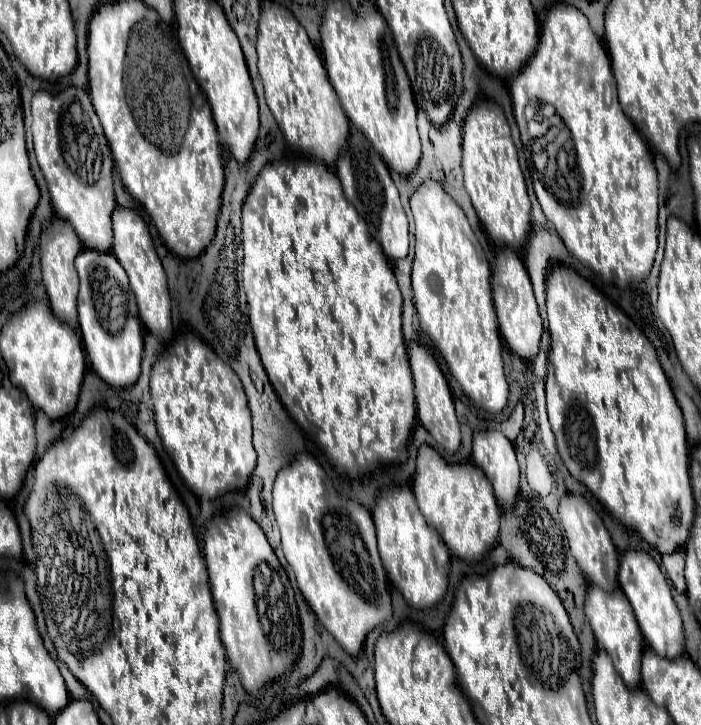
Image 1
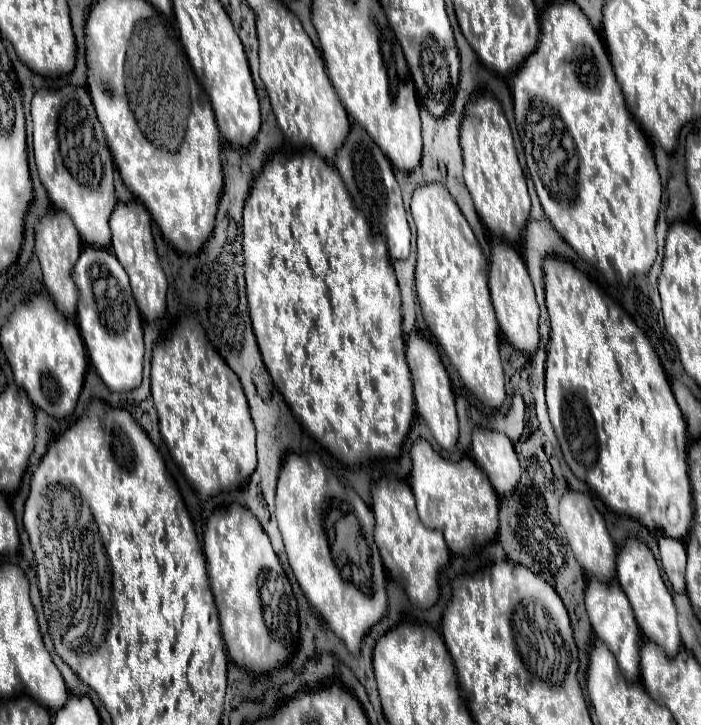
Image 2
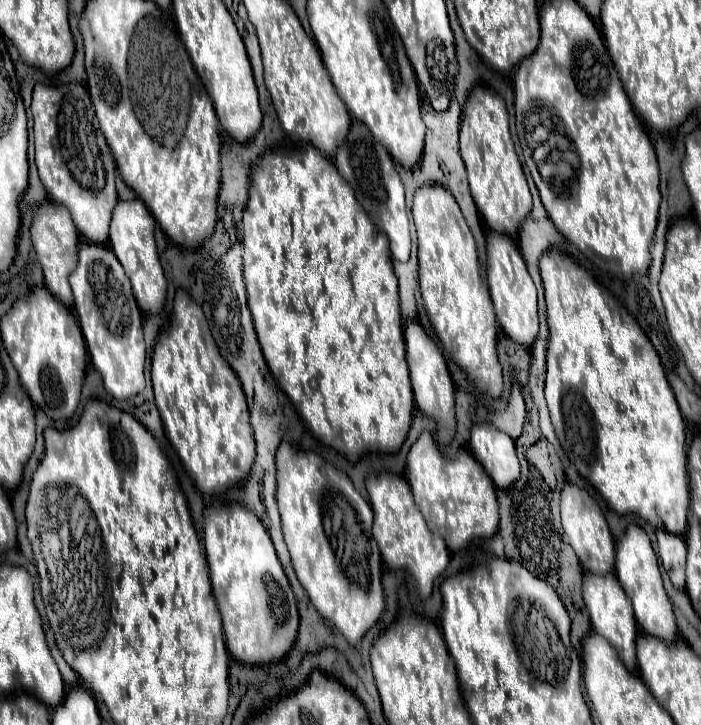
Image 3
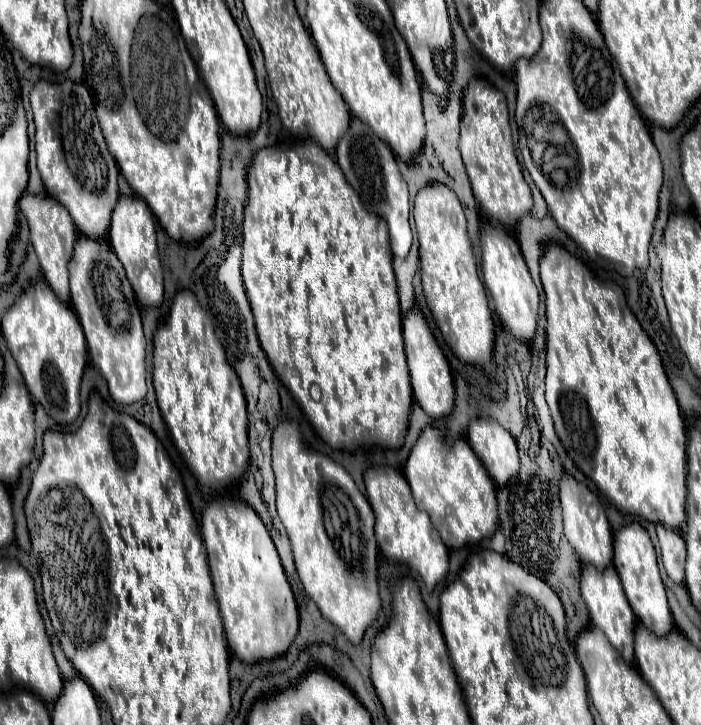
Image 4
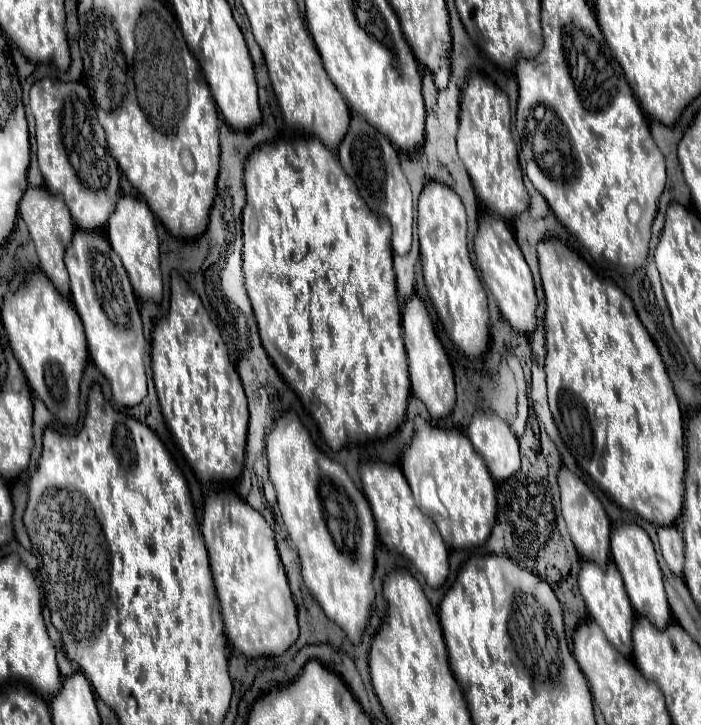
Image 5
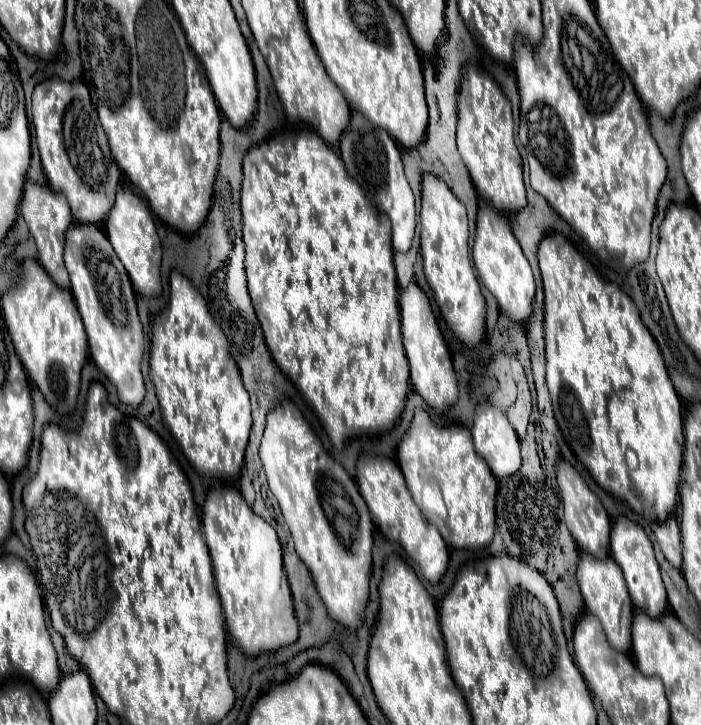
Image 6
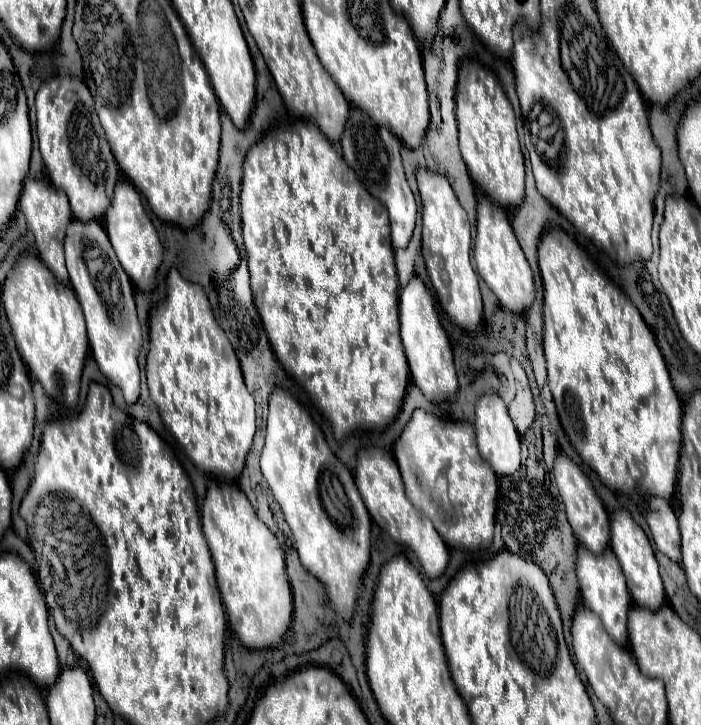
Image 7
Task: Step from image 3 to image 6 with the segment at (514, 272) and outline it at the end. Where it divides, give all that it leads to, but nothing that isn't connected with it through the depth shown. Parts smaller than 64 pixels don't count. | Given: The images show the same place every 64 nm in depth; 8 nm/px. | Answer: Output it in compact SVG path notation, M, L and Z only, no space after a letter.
M486 202L480 204L478 228L476 228L476 238L474 238L474 246L472 246L472 258L474 258L478 276L482 278L484 286L492 292L492 296L498 300L500 310L510 320L514 320L518 324L526 324L532 316L532 304L534 304L532 268L530 268L520 244L512 236L508 218L504 214L496 212Z

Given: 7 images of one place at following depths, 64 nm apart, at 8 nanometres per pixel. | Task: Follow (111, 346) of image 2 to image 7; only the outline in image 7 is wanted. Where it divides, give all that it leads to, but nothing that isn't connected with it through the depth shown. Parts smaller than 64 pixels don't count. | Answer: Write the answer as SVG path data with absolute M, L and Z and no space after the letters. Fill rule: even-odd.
M74 220L66 232L64 252L66 252L66 268L70 274L70 286L78 298L84 318L86 318L86 330L88 330L92 356L94 356L100 372L114 386L118 386L122 390L124 400L128 404L136 404L140 398L138 354L142 348L142 332L140 332L140 322L136 324L132 280L128 280L128 274L122 270L120 262L116 260L116 254L110 246L106 232L102 232L102 228L96 220L92 220L92 222ZM90 250L102 252L100 256L92 258L94 262L98 260L98 264L94 264L94 268L100 268L100 270L96 270L96 272L90 272L90 264L88 264Z

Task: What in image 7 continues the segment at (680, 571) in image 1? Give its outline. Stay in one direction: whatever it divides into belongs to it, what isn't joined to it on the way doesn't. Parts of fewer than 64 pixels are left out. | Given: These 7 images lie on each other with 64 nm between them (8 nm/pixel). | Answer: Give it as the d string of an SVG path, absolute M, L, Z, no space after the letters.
M652 498L648 502L648 514L646 514L654 544L660 552L664 552L670 560L680 562L680 530L678 530L678 518L670 504L660 498Z

